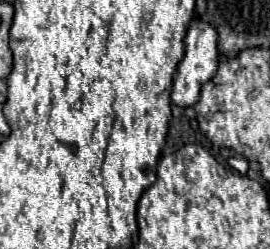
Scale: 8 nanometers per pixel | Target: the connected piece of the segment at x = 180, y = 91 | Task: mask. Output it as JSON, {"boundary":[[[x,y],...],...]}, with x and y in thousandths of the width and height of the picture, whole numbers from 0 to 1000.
{"boundary":[[[719,72],[696,104],[696,129],[689,129],[689,153],[681,153],[681,177],[689,177],[689,217],[681,217],[681,241],[659,257],[659,289],[644,305],[644,353],[637,353],[637,410],[667,434],[696,434],[696,426],[719,426],[733,410],[733,378],[741,378],[741,353],[756,329],[770,329],[778,313],[793,313],[800,281],[807,281],[807,201],[800,201],[800,120]]]}

